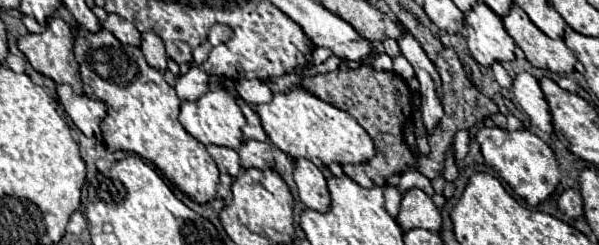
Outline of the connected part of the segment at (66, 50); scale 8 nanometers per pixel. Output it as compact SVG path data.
M58 17L50 18L47 22L45 33L39 33L39 35L27 33L27 35L19 37L17 45L25 53L25 57L29 59L29 63L33 65L35 71L43 73L45 77L51 77L55 83L67 83L67 85L71 85L75 93L83 93L79 65L77 65L75 55L73 55L75 35L71 33L70 26L64 20Z

